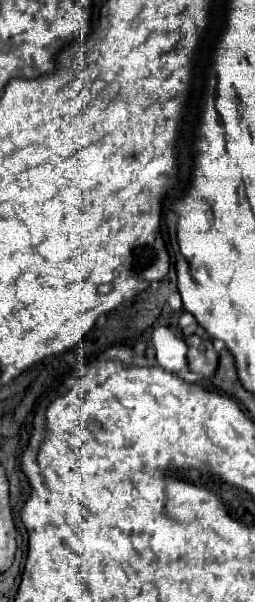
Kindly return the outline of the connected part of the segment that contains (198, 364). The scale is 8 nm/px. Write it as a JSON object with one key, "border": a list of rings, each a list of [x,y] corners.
{"border":[[[197,334],[189,336],[187,340],[189,352],[187,352],[187,362],[189,362],[189,370],[199,372],[203,376],[213,376],[219,364],[219,354],[213,348],[213,342],[209,338],[201,338]]]}

